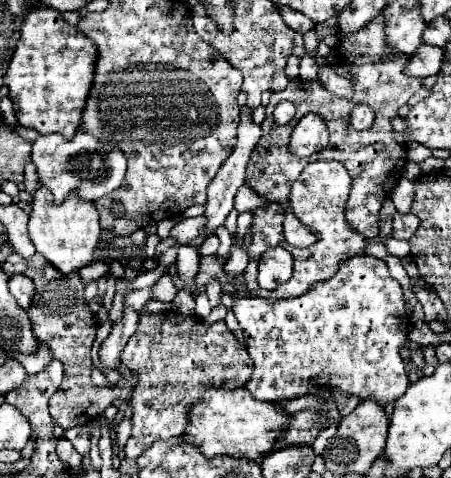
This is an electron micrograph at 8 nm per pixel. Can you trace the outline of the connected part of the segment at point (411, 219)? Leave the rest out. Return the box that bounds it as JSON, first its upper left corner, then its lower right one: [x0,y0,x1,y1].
[393,212,419,240]

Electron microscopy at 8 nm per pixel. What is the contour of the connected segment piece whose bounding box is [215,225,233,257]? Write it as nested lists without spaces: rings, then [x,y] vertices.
[[[224,225],[220,226],[215,234],[221,241],[217,255],[223,257],[230,251],[231,245],[233,244],[233,239]]]

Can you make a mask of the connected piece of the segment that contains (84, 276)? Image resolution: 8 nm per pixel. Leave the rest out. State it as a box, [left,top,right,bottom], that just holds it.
[79,262,111,286]

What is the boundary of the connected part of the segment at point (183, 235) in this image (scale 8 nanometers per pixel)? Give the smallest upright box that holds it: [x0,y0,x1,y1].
[169,216,205,244]

